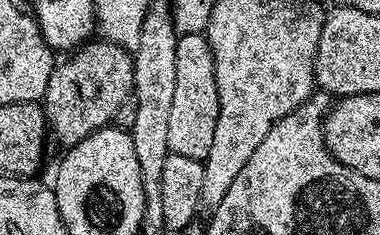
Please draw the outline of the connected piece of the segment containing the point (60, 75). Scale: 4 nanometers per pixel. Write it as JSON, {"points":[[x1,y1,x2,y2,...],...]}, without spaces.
{"points":[[91,40,66,58,69,59,53,71,43,109,52,133,54,130,62,147,68,148,79,144,88,134,110,125,119,106,132,95,133,55,113,42]]}

